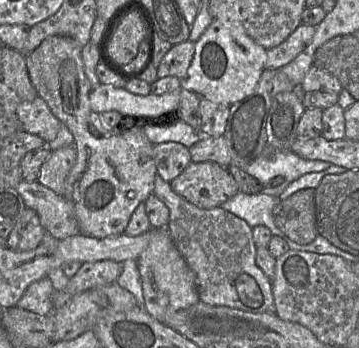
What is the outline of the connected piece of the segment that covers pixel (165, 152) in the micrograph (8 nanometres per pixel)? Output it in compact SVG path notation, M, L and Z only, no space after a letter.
M178 142L154 144L157 174L171 182L192 162L189 148Z

